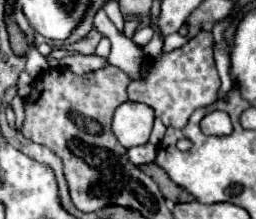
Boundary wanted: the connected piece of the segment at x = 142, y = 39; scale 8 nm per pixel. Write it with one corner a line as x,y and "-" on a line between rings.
145,26
145,28
141,28
141,30
135,32
133,42
135,42
139,48
143,48
145,44
149,44
151,38
153,38
153,28
151,28
151,26

